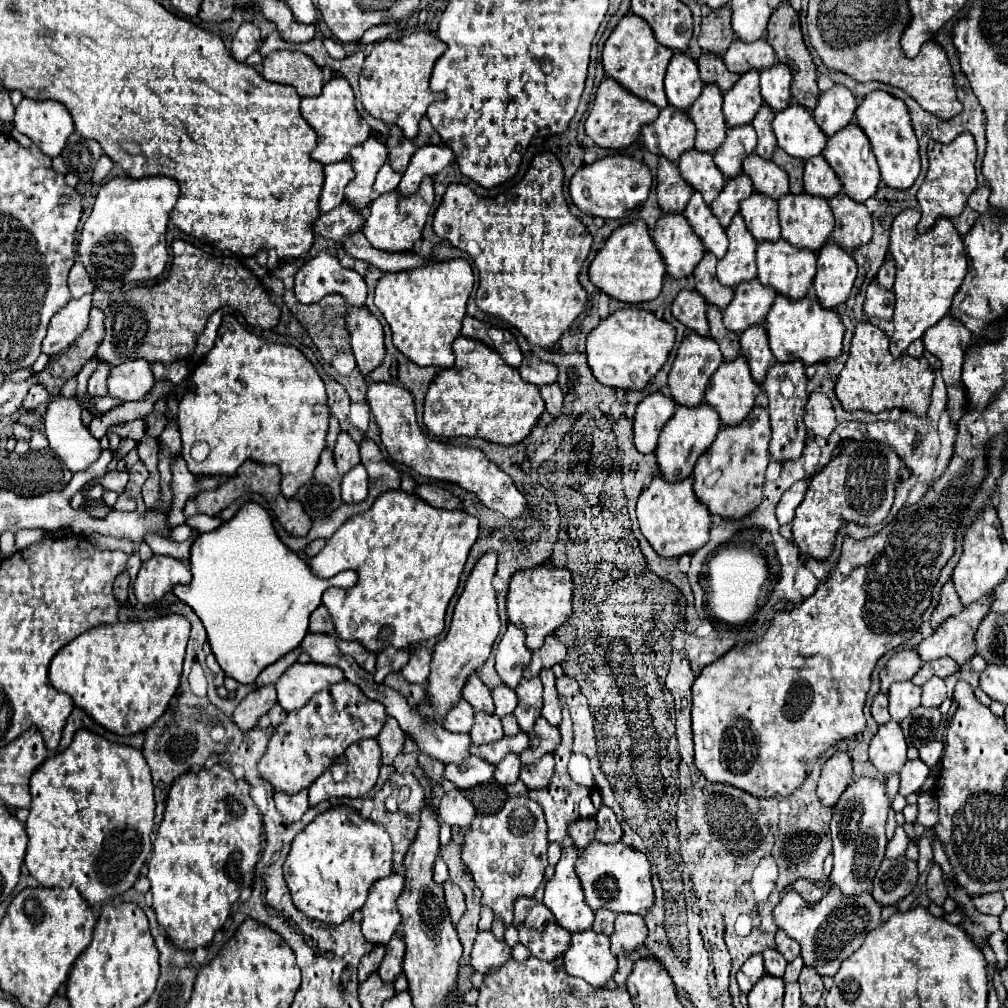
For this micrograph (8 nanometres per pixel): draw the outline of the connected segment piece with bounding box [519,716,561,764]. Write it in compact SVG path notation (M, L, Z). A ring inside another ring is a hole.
M543 716L535 720L533 730L529 732L529 748L519 754L523 764L529 764L533 760L539 760L545 752L553 752L557 744L561 742L561 734L555 726L551 726Z

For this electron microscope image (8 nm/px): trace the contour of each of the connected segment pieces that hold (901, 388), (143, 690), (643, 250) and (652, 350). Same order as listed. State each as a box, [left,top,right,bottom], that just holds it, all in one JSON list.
[[835,322,933,416],[49,614,189,736],[589,220,665,304],[587,308,675,390]]

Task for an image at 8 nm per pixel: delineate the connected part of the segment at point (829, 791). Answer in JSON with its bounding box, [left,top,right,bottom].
[817,750,853,806]

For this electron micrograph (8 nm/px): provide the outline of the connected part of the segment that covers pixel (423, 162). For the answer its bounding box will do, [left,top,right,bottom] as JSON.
[399,146,455,194]

